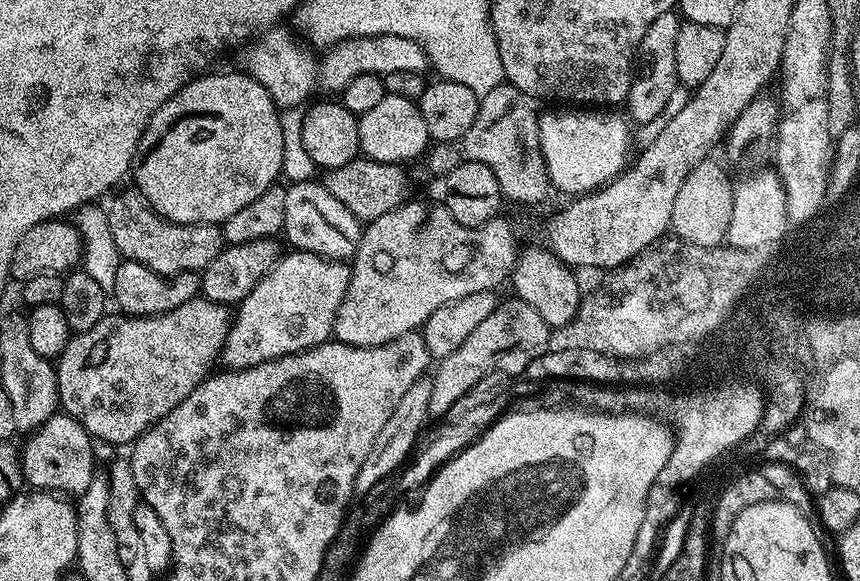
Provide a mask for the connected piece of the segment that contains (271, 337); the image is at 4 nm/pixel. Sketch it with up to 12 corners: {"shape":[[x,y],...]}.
{"shape":[[292,250],[235,309],[225,369],[333,339],[351,267]]}

